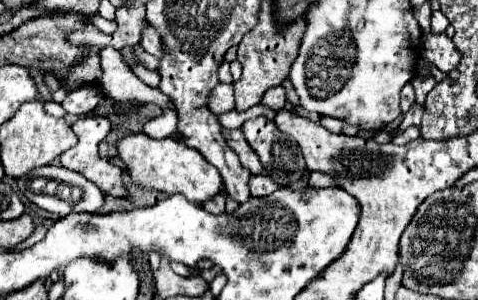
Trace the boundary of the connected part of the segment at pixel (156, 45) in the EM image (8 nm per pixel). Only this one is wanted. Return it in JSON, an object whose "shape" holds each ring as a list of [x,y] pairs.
{"shape":[[[147,27],[147,31],[143,31],[143,39],[141,39],[141,47],[143,47],[143,49],[145,49],[147,53],[155,55],[157,59],[161,59],[161,55],[163,55],[165,47],[163,47],[163,41],[161,41],[161,35],[157,33],[157,29],[155,29],[155,27]]]}

